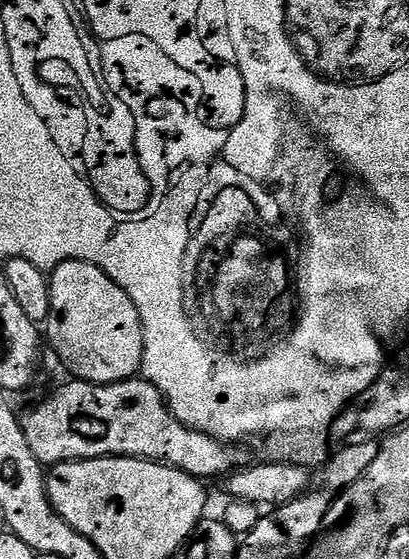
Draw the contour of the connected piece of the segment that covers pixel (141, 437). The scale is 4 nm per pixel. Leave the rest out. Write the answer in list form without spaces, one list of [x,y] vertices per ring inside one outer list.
[[[140,376],[105,386],[68,380],[45,402],[23,415],[22,425],[30,452],[48,468],[79,458],[144,458],[209,480],[239,470],[246,462],[240,448],[225,445],[177,420],[158,388]]]

